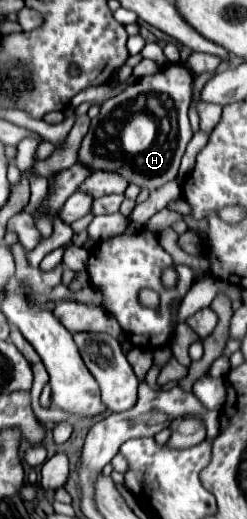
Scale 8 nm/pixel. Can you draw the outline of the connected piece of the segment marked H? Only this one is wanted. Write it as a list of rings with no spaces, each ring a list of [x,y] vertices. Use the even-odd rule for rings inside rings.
[[[179,64],[161,66],[155,76],[143,76],[125,92],[100,106],[99,116],[91,120],[91,128],[81,140],[77,160],[91,172],[115,172],[129,184],[149,192],[175,180],[185,146],[193,138],[187,118],[193,96],[191,88],[193,76]],[[116,106],[117,110],[113,112]]]

